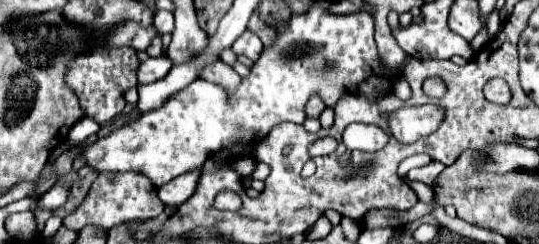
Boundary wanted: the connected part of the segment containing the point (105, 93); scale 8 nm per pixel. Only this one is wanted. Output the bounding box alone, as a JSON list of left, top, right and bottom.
[66,45,140,123]

